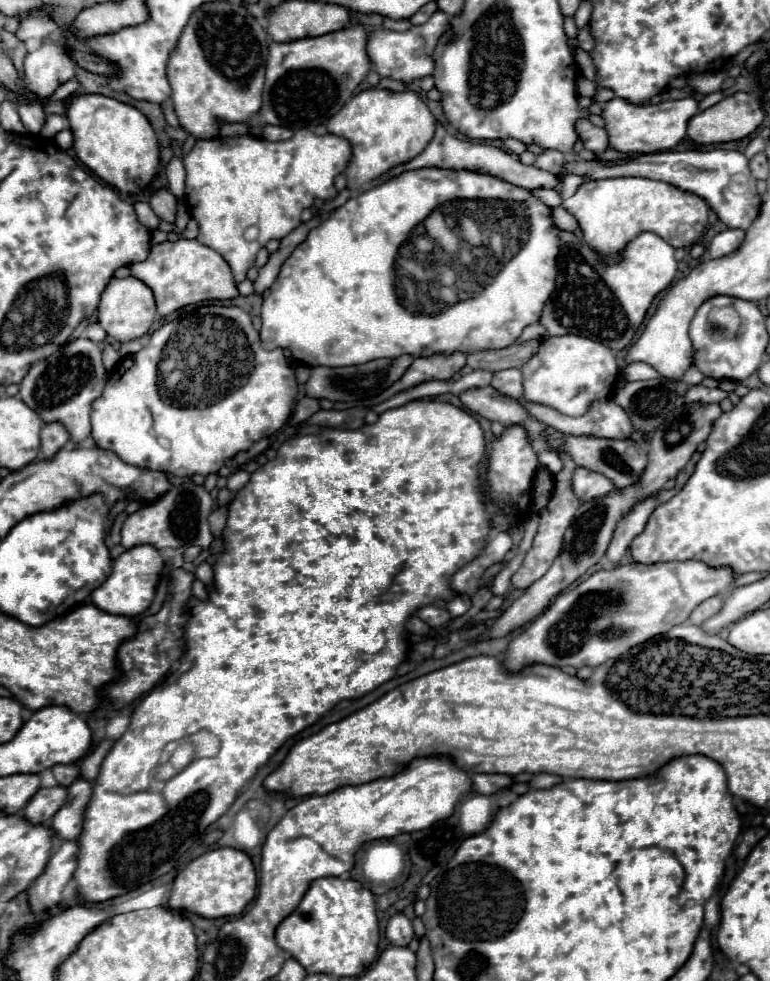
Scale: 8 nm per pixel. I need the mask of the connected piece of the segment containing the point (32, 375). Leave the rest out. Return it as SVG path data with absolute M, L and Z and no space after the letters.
M77 338L59 348L59 352L47 356L47 360L35 362L29 368L27 376L21 380L19 394L21 400L41 416L43 422L53 420L63 422L71 434L71 440L79 442L91 434L89 424L91 404L95 398L101 396L103 388L105 388L105 366L101 360L99 344L87 338Z

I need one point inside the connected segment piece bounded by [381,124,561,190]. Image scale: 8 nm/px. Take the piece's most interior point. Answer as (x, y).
(444, 151)

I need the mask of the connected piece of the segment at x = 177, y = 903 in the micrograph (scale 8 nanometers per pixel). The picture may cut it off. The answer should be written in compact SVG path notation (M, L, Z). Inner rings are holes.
M215 848L189 862L175 878L169 908L187 910L201 918L225 918L241 914L255 898L257 874L251 858L235 848Z

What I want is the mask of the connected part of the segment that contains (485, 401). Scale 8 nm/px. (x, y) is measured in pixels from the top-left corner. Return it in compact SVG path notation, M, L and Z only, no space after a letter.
M485 386L485 388L465 390L459 394L459 400L463 402L465 408L481 414L487 420L497 420L505 426L521 424L527 430L533 444L545 444L543 424L533 420L517 400L511 400L511 398L495 392L495 388Z

